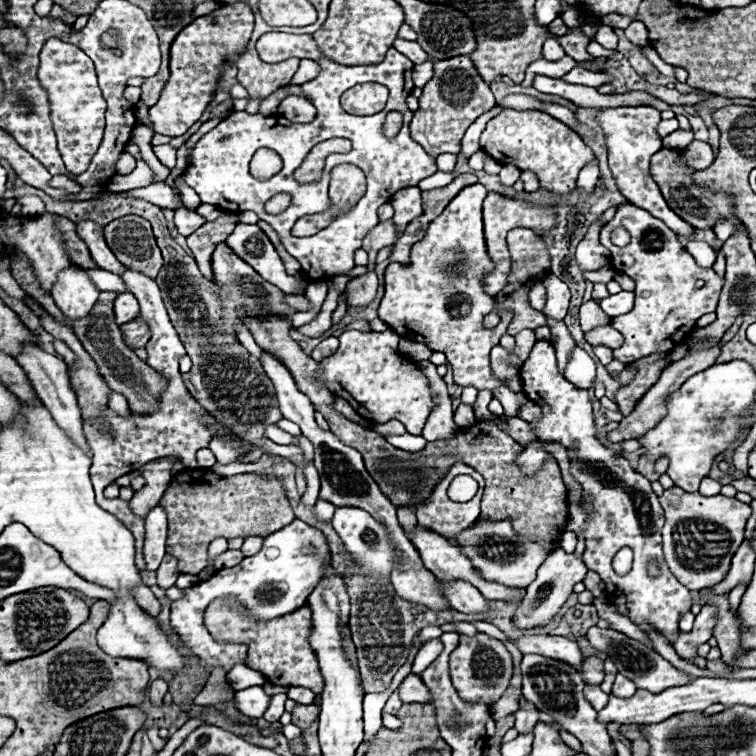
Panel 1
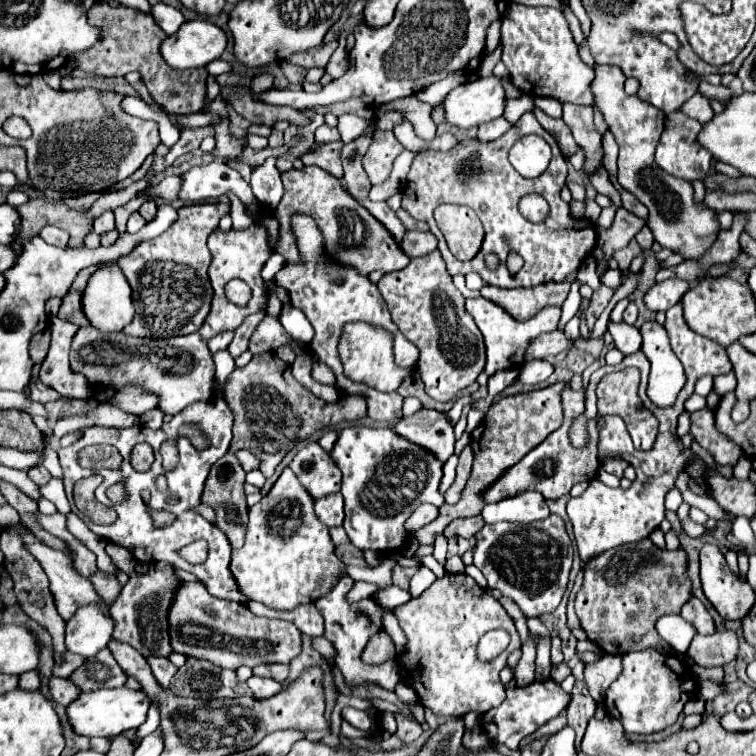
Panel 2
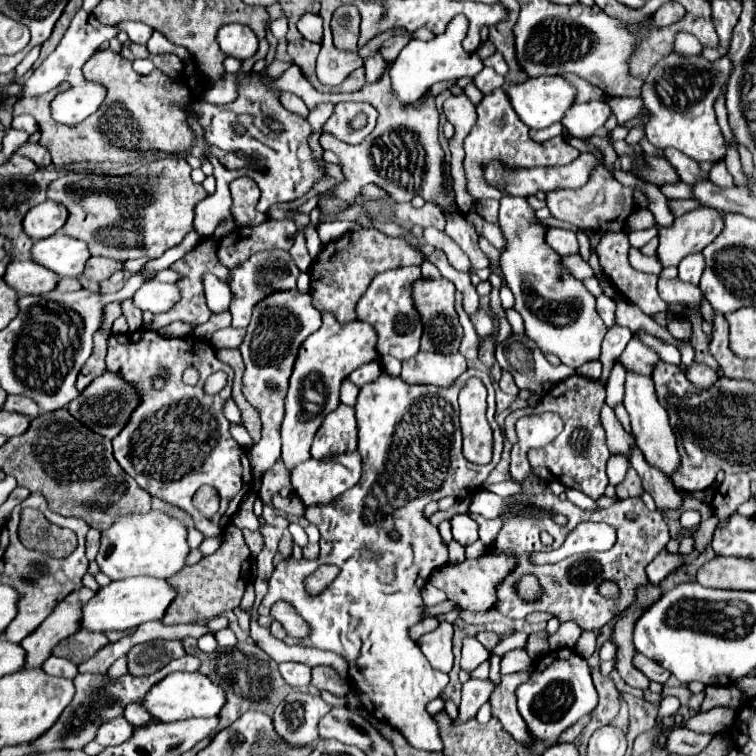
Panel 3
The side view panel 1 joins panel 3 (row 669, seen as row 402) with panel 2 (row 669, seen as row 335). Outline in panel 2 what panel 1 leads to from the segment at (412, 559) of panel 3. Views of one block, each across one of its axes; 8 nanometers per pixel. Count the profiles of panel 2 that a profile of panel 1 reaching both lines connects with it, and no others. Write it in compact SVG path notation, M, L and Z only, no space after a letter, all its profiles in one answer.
M343 576L340 580L336 588L328 596L324 596L324 600L316 602L316 608L320 610L320 614L324 616L324 622L326 622L324 638L328 638L334 644L336 652L338 652L336 664L340 666L340 670L344 674L344 680L350 682L350 684L376 682L376 684L380 684L386 690L394 690L394 686L400 682L396 662L386 662L386 664L380 664L380 666L368 666L368 664L364 664L360 660L360 652L364 650L368 638L382 630L382 612L380 612L380 606L374 600L371 600L373 599L372 597L362 599L358 604L349 604L344 600L344 596L353 587L354 581L348 576Z

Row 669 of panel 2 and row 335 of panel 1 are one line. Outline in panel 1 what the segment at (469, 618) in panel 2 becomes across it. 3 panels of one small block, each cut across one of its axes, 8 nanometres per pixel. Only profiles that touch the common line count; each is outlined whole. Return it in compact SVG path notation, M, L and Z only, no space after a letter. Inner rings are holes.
M482 184L466 186L450 204L448 208L428 224L428 230L420 242L416 242L410 250L410 262L390 262L386 268L386 292L382 298L382 304L378 308L378 318L384 320L398 336L422 342L430 346L432 350L444 352L448 356L448 362L454 370L454 382L462 388L476 388L476 390L494 390L504 386L502 380L498 380L492 374L490 368L490 350L500 342L502 334L506 334L506 328L514 316L512 310L498 310L498 302L494 296L488 296L484 292L484 276L488 272L494 272L494 262L488 258L486 240L484 240L484 228L482 228L482 200L486 198L488 190ZM492 310L498 310L500 324L494 330L482 328L482 318L490 314Z

